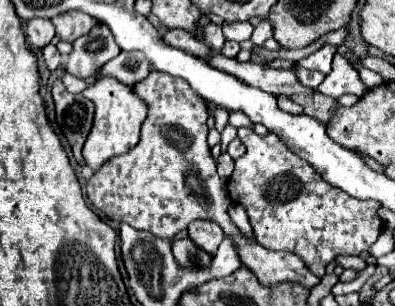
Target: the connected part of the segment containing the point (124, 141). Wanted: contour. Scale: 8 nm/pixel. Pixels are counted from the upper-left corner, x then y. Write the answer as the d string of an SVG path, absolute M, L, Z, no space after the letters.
M102 78L86 86L82 96L90 98L96 106L96 116L94 116L94 126L88 134L88 140L84 144L82 156L84 162L92 168L98 170L106 160L130 152L138 140L140 140L140 126L146 118L146 104L138 100L138 96L132 92L130 86L120 84L116 78Z

